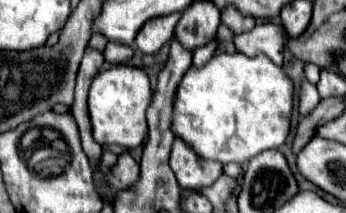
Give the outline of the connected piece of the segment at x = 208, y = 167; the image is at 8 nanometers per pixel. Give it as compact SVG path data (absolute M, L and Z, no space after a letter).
M181 137L175 139L171 149L171 169L177 175L181 189L211 187L221 175L223 165L213 159L201 159Z

